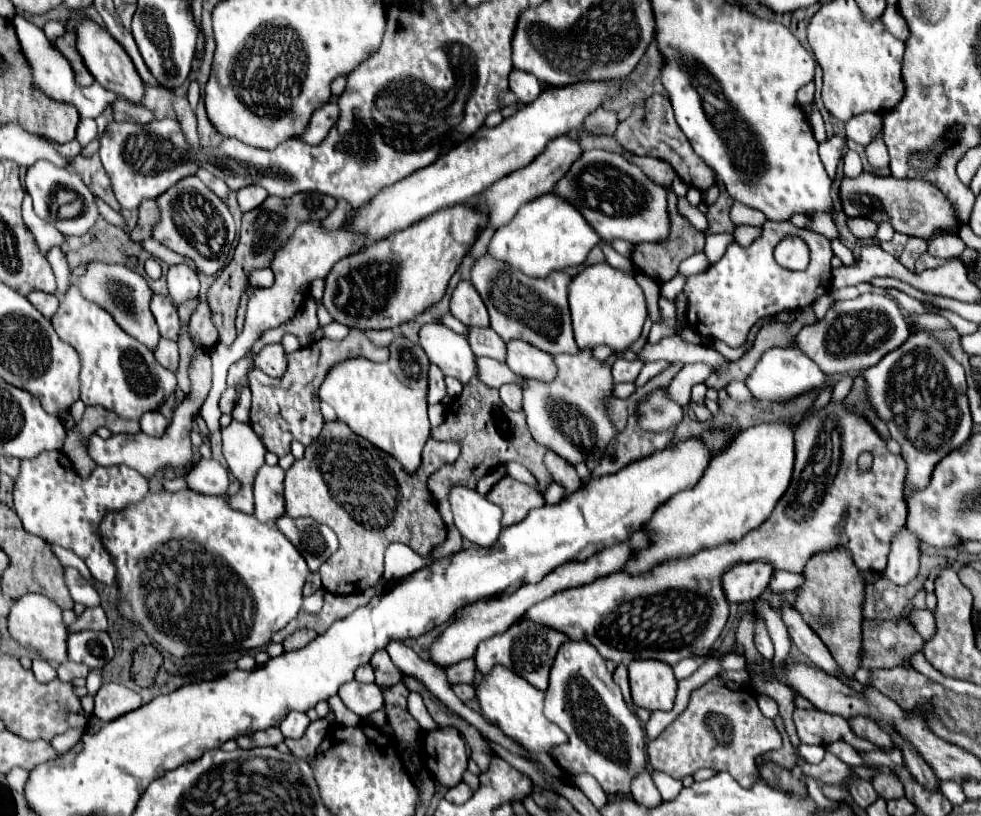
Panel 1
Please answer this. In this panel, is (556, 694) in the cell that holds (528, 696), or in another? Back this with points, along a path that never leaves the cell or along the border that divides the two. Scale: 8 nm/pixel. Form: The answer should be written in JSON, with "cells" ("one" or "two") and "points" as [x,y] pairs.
{"cells":"two","points":[[544,692],[544,714],[547,716],[547,719],[556,723],[566,732],[568,737],[567,744],[555,747],[549,754]]}

